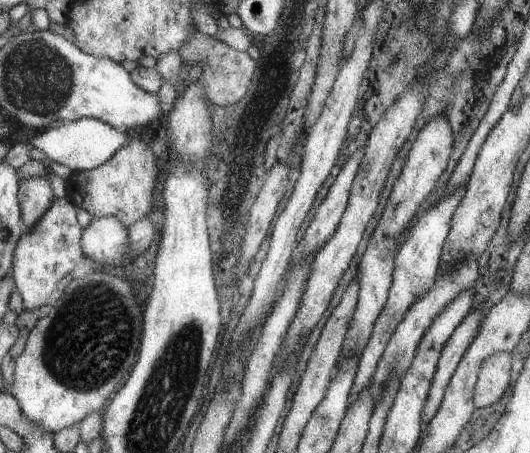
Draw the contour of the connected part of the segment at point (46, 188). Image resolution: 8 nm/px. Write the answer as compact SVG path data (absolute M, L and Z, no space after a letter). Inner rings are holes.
M46 176L19 180L18 197L23 210L23 222L27 226L26 232L30 232L54 202L52 188L46 182Z

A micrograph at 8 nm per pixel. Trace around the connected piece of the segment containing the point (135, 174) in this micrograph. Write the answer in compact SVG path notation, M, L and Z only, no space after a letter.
M133 139L122 145L100 166L92 170L73 171L66 186L67 196L92 217L114 216L128 227L150 212L156 176L158 176L158 162L152 146L144 140Z

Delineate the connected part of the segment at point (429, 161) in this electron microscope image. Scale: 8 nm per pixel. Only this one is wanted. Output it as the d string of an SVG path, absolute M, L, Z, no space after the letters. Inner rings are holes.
M444 111L432 115L430 120L419 130L413 148L407 155L404 168L391 189L388 202L384 206L384 212L380 214L376 230L372 232L372 236L368 240L366 252L360 258L360 266L358 266L358 274L356 274L357 279L360 280L359 304L356 306L355 316L352 317L351 328L348 329L340 358L358 356L358 360L361 360L362 353L367 348L368 341L371 340L376 321L380 313L383 312L390 296L399 237L412 221L420 204L428 198L438 179L444 174L451 157L453 144L454 131L450 124L449 115Z

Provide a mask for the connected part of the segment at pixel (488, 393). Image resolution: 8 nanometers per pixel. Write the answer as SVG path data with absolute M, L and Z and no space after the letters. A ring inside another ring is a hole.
M494 352L486 358L475 386L473 401L478 409L495 404L507 392L514 372L514 355Z

